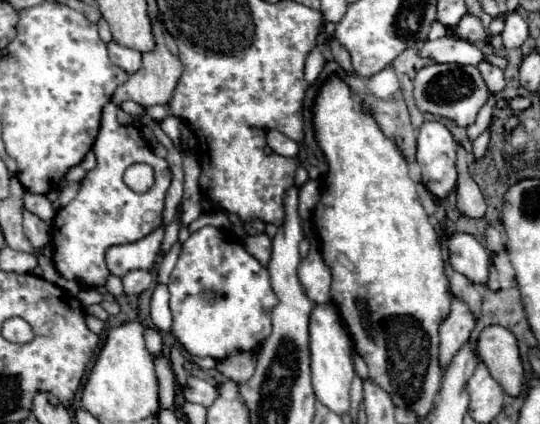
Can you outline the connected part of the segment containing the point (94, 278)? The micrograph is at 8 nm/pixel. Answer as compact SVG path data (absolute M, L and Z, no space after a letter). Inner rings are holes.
M110 101L102 111L102 125L92 147L96 155L96 167L86 173L80 181L78 195L56 213L50 235L54 245L54 265L58 273L66 279L78 279L86 285L104 283L108 277L104 251L110 245L124 245L140 241L142 237L150 235L154 229L162 225L162 211L164 211L164 195L170 187L172 173L168 169L166 159L156 157L142 137L136 125L120 125L116 119L116 105ZM132 163L148 163L154 169L154 187L146 193L130 191L122 175L128 165Z

